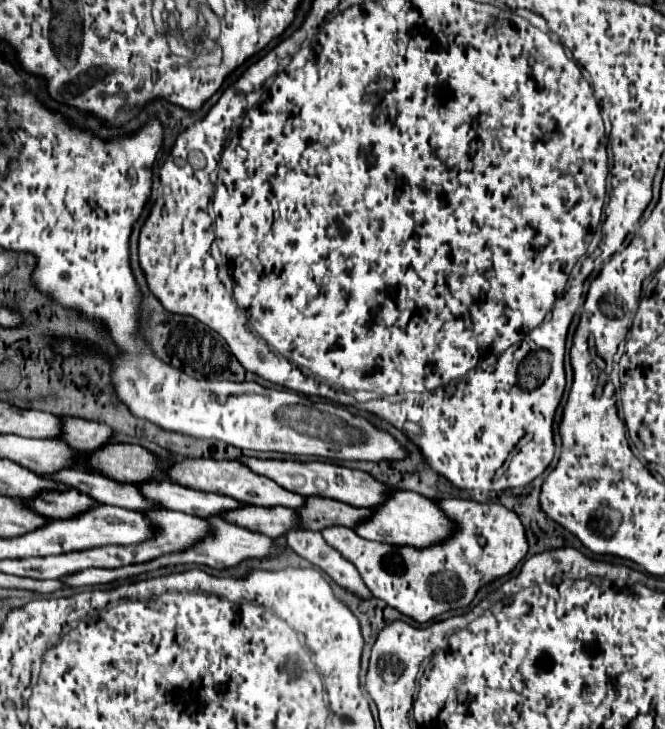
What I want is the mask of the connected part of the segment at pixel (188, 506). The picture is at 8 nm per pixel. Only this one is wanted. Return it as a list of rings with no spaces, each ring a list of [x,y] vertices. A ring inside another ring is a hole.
[[[164,479],[162,483],[144,483],[140,485],[140,489],[144,491],[144,495],[160,499],[160,503],[164,503],[166,509],[200,515],[200,517],[220,517],[222,513],[244,507],[244,503],[238,503],[232,497],[180,487],[168,479]]]

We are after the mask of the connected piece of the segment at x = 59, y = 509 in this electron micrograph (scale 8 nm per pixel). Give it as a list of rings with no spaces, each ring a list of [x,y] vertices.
[[[72,489],[66,491],[64,495],[40,495],[36,503],[28,503],[28,505],[48,519],[72,519],[76,515],[90,511],[98,503],[92,497]]]

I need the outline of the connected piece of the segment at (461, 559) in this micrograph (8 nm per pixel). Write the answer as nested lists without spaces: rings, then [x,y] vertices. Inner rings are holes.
[[[444,499],[440,501],[440,507],[460,523],[460,535],[448,539],[444,547],[412,551],[412,547],[368,543],[346,527],[328,527],[322,531],[322,537],[358,569],[362,581],[376,599],[382,599],[416,623],[428,623],[446,611],[468,607],[478,589],[512,573],[528,553],[524,525],[520,523],[520,517],[504,505]]]

